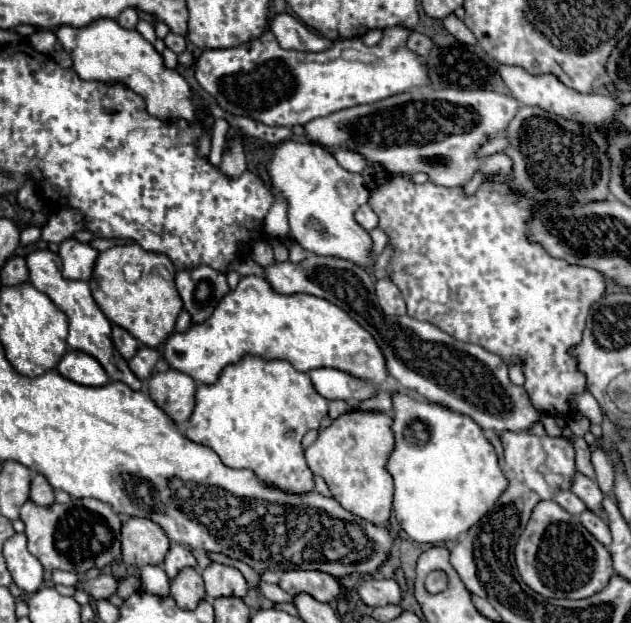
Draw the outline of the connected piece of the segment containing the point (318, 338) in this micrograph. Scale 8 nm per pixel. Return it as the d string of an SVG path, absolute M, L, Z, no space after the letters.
M254 275L244 277L238 283L238 287L230 291L226 299L222 299L222 303L218 303L218 311L214 311L214 315L206 323L192 325L186 333L172 333L164 345L164 357L172 369L178 369L190 375L194 381L200 381L206 385L212 385L226 365L238 363L244 355L260 355L264 359L286 359L298 371L304 371L304 373L318 367L332 367L374 385L384 383L388 377L386 359L378 343L344 309L314 295L304 295L304 293L280 295L270 287L266 279L254 277Z

